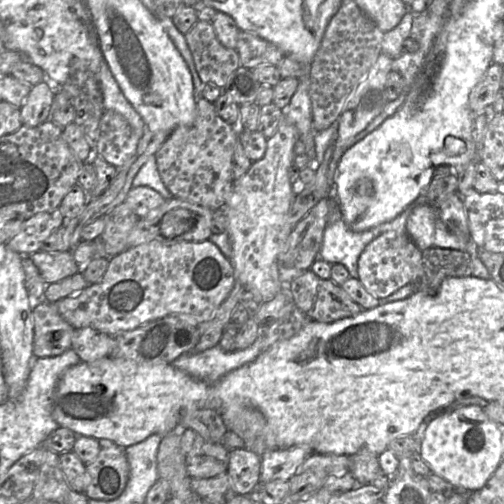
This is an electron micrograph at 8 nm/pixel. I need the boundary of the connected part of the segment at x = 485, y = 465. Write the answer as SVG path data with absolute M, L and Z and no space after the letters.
M478 405L461 406L461 407L455 408L454 410L450 412L440 414L434 417L429 422L420 443L420 455L425 460L425 462L429 465L431 473L443 478L444 480L449 482L454 488L460 491L473 492L473 491L481 489L482 487L486 485L490 476L495 472L495 470L497 469L501 461L503 460L503 448L502 448L502 443L501 443L502 433L503 431L501 432L499 426L486 416L486 414L483 412L480 406Z

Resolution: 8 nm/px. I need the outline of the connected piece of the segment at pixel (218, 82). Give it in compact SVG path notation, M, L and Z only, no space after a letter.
M199 20L185 39L201 81L224 90L230 76L241 66L237 50L224 47L207 21Z

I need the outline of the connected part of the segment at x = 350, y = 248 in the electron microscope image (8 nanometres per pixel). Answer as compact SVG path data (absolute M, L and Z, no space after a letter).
M426 190L422 191L420 196L396 218L367 231L353 232L342 218L333 224L328 224L324 231L318 259L322 259L331 265L344 265L350 276L358 279L358 259L365 247L385 232L406 232L406 222L413 209L419 205L428 204L425 192Z

